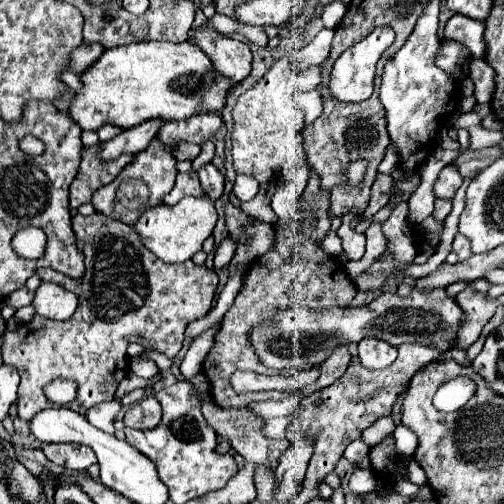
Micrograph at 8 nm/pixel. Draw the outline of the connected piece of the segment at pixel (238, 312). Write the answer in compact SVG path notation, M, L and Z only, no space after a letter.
M279 220L273 224L273 228L275 228L275 244L273 244L273 248L271 248L267 254L263 254L263 256L259 256L257 260L251 262L251 268L247 270L247 274L245 274L245 278L243 278L243 288L239 290L239 294L237 294L233 306L231 306L229 312L225 314L225 318L223 318L219 330L215 332L215 344L211 346L211 350L209 350L209 354L205 356L205 362L203 362L203 372L205 372L205 376L207 376L209 384L211 384L211 396L213 396L213 402L217 402L217 406L221 406L221 408L243 408L243 406L247 406L247 404L253 402L253 400L283 400L283 398L289 396L287 392L275 392L275 390L269 390L269 392L247 392L247 394L237 394L237 392L233 390L233 386L231 386L231 376L233 376L233 372L237 372L237 370L251 370L251 372L257 372L257 374L273 374L271 368L265 368L265 364L261 364L257 352L253 352L253 344L249 344L249 332L251 332L253 328L261 326L261 322L269 322L269 320L273 320L273 316L275 316L279 310L285 310L285 308L291 308L291 306L303 306L303 308L311 308L311 310L325 310L325 308L335 308L335 306L343 306L343 308L345 308L345 306L349 306L349 304L353 302L353 298L357 296L357 288L355 288L355 284L349 280L349 274L345 272L345 266L341 264L341 260L339 260L337 256L327 254L327 252L321 248L319 242L307 242L309 246L305 244L305 246L301 248L301 244L306 240L301 240L297 234L294 235L294 238L289 239L289 234L287 234L287 232L281 232L281 222L279 222Z

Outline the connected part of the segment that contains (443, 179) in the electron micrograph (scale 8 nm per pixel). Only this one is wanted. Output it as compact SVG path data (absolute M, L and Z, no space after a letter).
M447 164L441 170L441 174L439 174L433 190L435 190L437 198L453 198L461 184L463 184L463 176L461 176L459 168L455 164Z

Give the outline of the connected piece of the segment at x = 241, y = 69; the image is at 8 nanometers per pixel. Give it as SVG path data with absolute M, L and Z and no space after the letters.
M211 24L195 28L193 40L213 60L215 70L219 74L231 78L233 84L239 84L249 74L252 53L247 44L237 42L237 40L217 32Z

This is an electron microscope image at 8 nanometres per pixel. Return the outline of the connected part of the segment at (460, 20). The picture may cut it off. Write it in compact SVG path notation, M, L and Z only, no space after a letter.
M455 14L447 20L445 24L445 30L443 30L443 38L445 40L455 40L463 46L469 48L471 56L475 58L483 58L485 56L485 42L483 42L483 30L485 30L485 24L483 22L477 22L477 20L471 20L467 16L461 16L461 14Z

